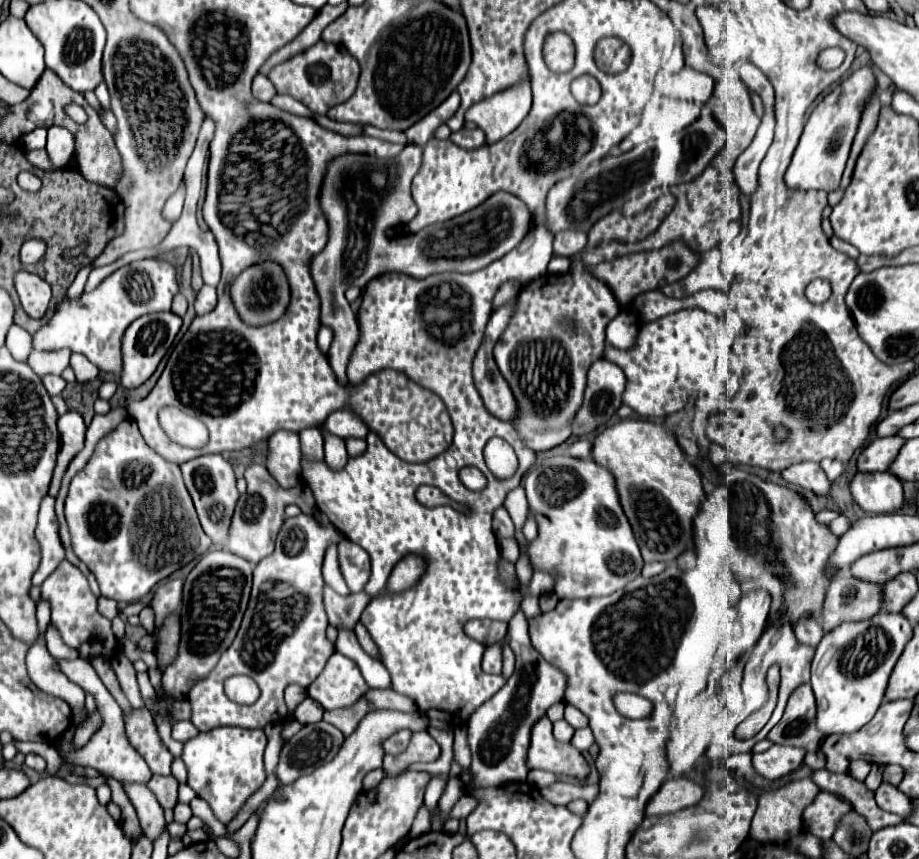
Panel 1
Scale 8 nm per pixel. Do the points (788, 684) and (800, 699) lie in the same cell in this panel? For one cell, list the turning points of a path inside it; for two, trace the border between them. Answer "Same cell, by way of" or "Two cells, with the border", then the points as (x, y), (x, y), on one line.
Two cells, with the border (767, 737), (769, 732), (782, 718), (789, 696), (799, 686), (810, 683)

